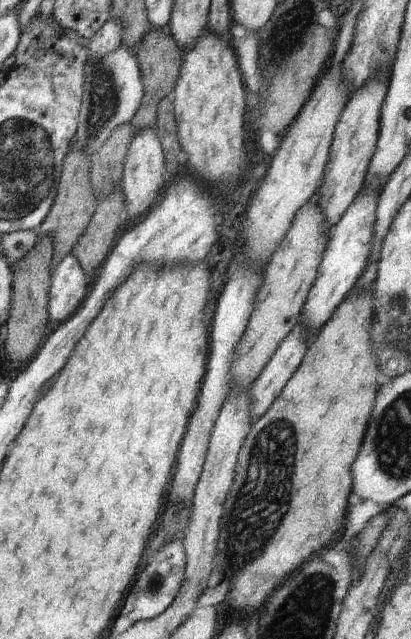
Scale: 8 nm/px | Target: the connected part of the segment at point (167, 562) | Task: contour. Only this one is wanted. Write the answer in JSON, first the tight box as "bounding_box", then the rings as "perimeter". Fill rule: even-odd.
{"bounding_box":[130,541,186,623],"perimeter":[[[171,541],[154,553],[154,560],[133,578],[131,589],[136,598],[134,610],[130,612],[131,623],[157,618],[172,605],[182,587],[186,575],[186,554],[180,541]]]}

